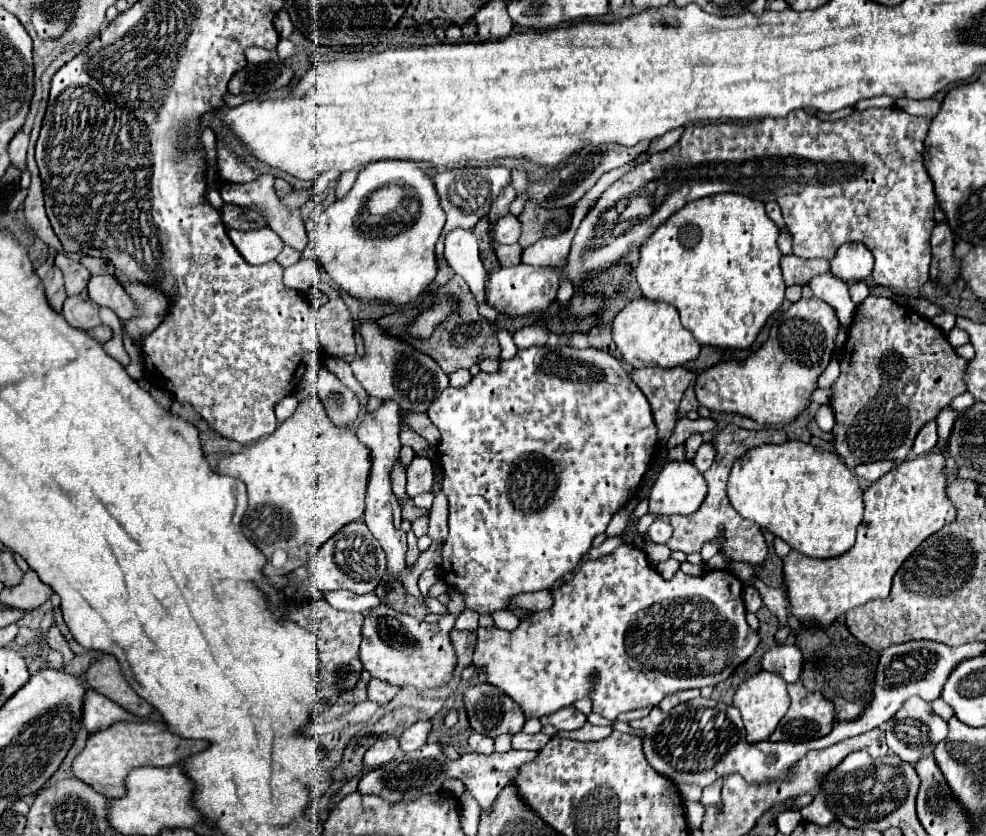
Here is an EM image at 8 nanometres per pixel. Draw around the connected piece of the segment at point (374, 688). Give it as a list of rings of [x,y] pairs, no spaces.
[[[370,679],[370,683],[368,683],[368,699],[378,705],[392,701],[396,693],[398,693],[398,687],[392,687],[390,683],[384,683],[378,679]]]

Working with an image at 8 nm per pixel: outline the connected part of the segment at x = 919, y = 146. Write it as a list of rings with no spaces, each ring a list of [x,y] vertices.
[[[886,107],[886,109],[866,109],[866,111],[854,111],[850,117],[846,119],[838,119],[838,121],[822,121],[816,115],[810,115],[808,111],[792,111],[788,117],[782,119],[760,119],[754,123],[736,123],[736,121],[726,121],[726,123],[712,123],[712,125],[690,125],[684,129],[680,141],[662,151],[656,153],[652,157],[648,157],[644,163],[636,165],[632,171],[628,171],[626,175],[622,175],[618,181],[614,181],[598,199],[598,203],[594,205],[592,211],[588,211],[588,215],[582,219],[570,255],[568,255],[568,267],[566,267],[566,275],[578,285],[582,283],[582,279],[590,273],[596,273],[600,269],[610,267],[612,263],[616,263],[622,255],[626,255],[632,249],[638,249],[646,243],[646,239],[654,233],[654,229],[658,225],[662,225],[672,213],[676,213],[678,209],[682,209],[686,203],[708,197],[708,195],[716,195],[716,193],[740,193],[746,195],[750,199],[758,199],[758,201],[776,201],[782,209],[786,227],[792,235],[792,245],[794,245],[794,255],[804,257],[804,259],[832,259],[838,251],[838,247],[842,243],[848,241],[860,241],[864,245],[868,245],[868,249],[872,251],[876,265],[874,265],[874,281],[878,285],[896,289],[896,293],[906,293],[912,289],[920,289],[926,281],[928,281],[928,267],[930,267],[930,235],[932,229],[936,225],[934,221],[934,205],[936,205],[936,197],[934,197],[934,185],[930,181],[930,175],[926,173],[924,167],[924,139],[928,133],[928,121],[924,117],[912,117],[904,111],[900,111],[898,107]]]

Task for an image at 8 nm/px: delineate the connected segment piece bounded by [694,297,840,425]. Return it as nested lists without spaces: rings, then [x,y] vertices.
[[[812,297],[796,301],[770,327],[766,343],[744,361],[720,361],[696,377],[696,397],[710,411],[740,413],[756,423],[784,425],[806,409],[816,379],[830,363],[838,319],[828,303]]]

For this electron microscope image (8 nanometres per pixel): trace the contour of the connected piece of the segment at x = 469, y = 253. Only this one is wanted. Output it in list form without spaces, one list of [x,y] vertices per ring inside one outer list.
[[[456,229],[446,235],[446,249],[444,249],[444,259],[448,265],[466,279],[470,291],[478,299],[478,313],[490,321],[492,325],[497,321],[498,312],[486,303],[486,269],[480,259],[478,251],[478,241],[470,229]]]

